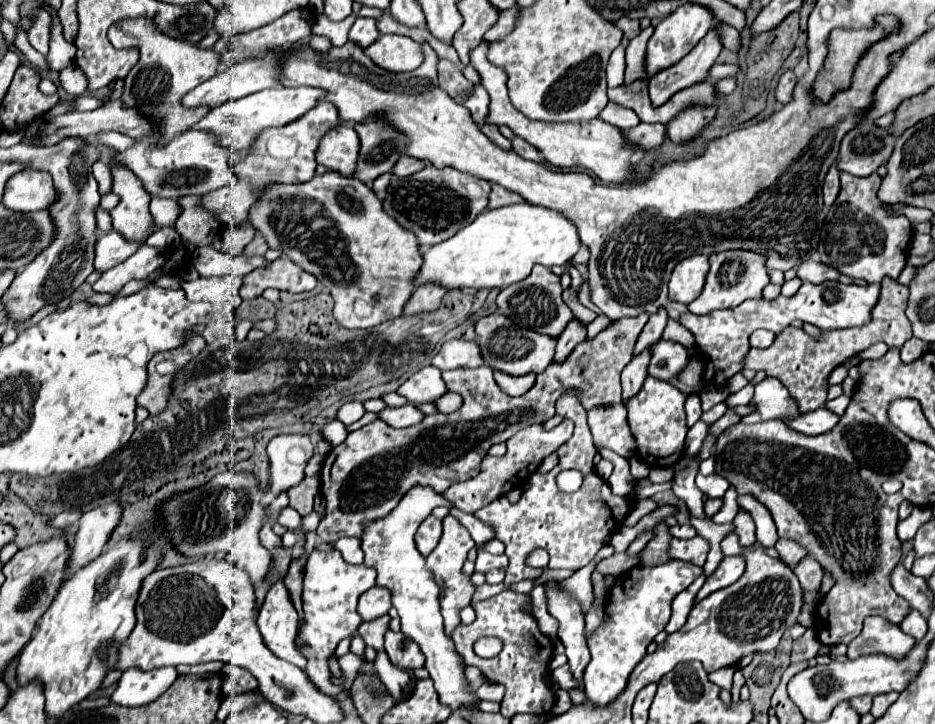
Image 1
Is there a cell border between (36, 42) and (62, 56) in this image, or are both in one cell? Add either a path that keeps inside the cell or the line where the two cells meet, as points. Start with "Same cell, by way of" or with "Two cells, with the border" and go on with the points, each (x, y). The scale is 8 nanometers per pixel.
Two cells, with the border (44, 7), (47, 9), (47, 12), (49, 12), (52, 18), (52, 24), (50, 25), (50, 48), (49, 53), (46, 55)

